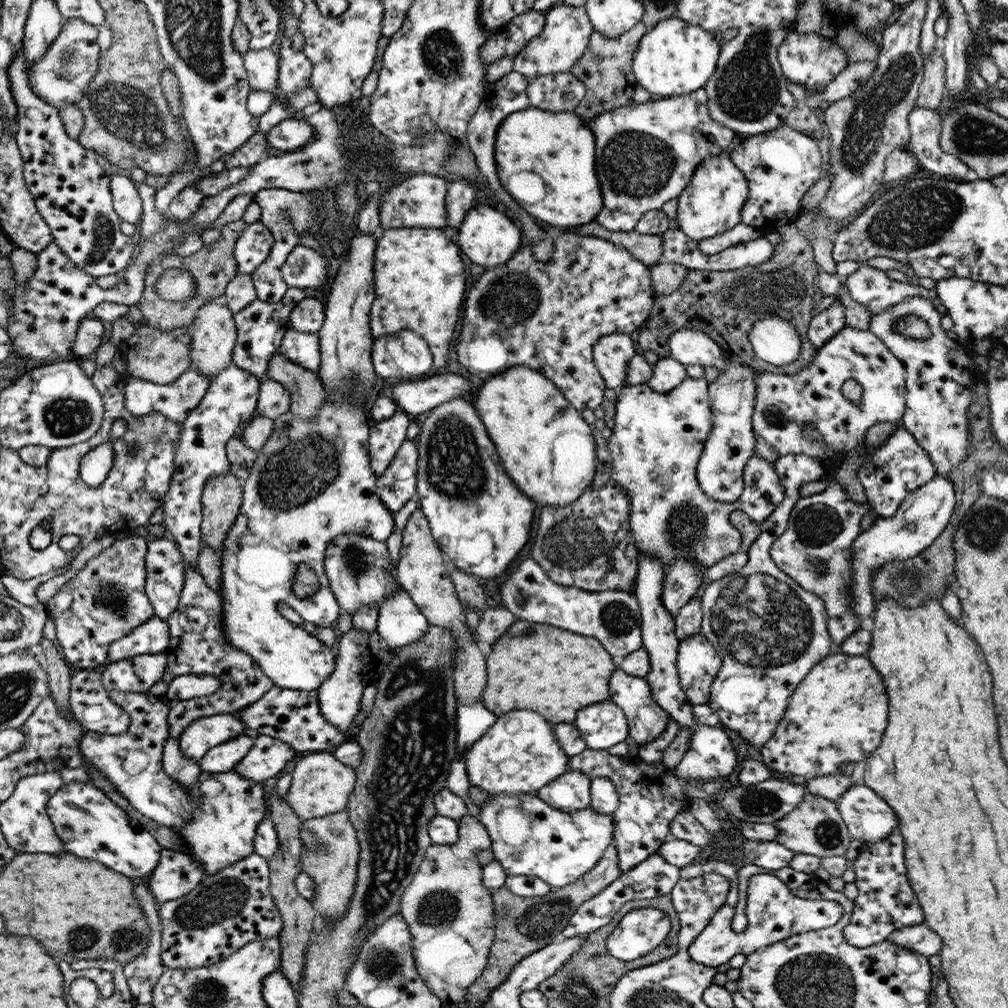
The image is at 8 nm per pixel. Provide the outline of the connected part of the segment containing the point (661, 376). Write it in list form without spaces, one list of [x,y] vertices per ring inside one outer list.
[[[672,357],[660,358],[653,366],[653,374],[646,386],[654,393],[666,394],[674,391],[686,378],[687,366],[679,364]]]

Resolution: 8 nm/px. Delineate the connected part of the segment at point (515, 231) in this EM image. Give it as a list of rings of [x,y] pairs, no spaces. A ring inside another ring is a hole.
[[[473,206],[455,233],[455,241],[462,253],[474,264],[495,267],[510,260],[522,242],[522,230],[510,219],[510,214],[499,207]]]

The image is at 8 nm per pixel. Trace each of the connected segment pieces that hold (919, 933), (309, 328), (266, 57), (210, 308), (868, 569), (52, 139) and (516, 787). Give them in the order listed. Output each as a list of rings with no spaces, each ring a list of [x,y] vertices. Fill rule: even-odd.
[[[925,923],[918,924],[918,926],[899,928],[892,932],[888,939],[907,949],[912,949],[912,952],[927,957],[934,956],[934,954],[939,955],[943,947],[940,935],[937,935]]]
[[[318,294],[301,300],[290,313],[291,328],[300,332],[317,333],[325,317],[325,303]]]
[[[272,49],[249,50],[244,54],[248,80],[251,80],[253,89],[271,92],[273,97],[279,94],[279,54]]]
[[[220,296],[203,304],[188,328],[191,336],[191,368],[198,368],[204,376],[214,378],[233,361],[235,343],[238,342],[238,322],[234,313]]]
[[[936,475],[932,480],[910,492],[903,504],[890,518],[878,518],[872,527],[859,535],[851,544],[851,568],[853,585],[851,586],[851,610],[861,622],[868,620],[874,612],[872,594],[873,572],[886,562],[908,560],[917,557],[928,548],[948,526],[956,506],[956,490],[949,477]]]
[[[20,50],[18,55],[15,56],[14,63],[10,66],[10,79],[11,79],[11,88],[12,96],[14,97],[14,102],[17,106],[17,126],[15,136],[17,137],[17,144],[21,152],[21,157],[23,158],[23,177],[34,197],[35,205],[37,206],[38,212],[42,215],[42,218],[46,221],[46,224],[50,227],[50,230],[54,233],[54,240],[60,245],[60,248],[63,249],[71,261],[82,268],[85,273],[88,273],[90,276],[95,277],[96,279],[101,276],[108,276],[110,274],[115,275],[117,272],[126,270],[128,268],[128,262],[132,260],[132,252],[134,252],[134,238],[128,238],[120,232],[120,217],[118,213],[113,209],[113,198],[111,193],[111,183],[112,183],[112,164],[107,158],[104,158],[104,155],[96,152],[95,149],[86,148],[84,145],[81,145],[76,138],[69,137],[66,129],[66,125],[63,123],[62,117],[59,115],[59,109],[55,105],[48,104],[47,101],[44,101],[32,88],[30,83],[30,73],[28,73],[27,64],[25,63],[25,54],[24,51]]]
[[[514,710],[498,718],[465,752],[468,780],[489,794],[536,794],[551,780],[566,773],[569,758],[558,744],[550,724],[536,712]]]

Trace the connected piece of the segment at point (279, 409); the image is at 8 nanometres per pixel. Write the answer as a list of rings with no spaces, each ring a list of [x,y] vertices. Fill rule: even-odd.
[[[266,379],[259,390],[257,414],[273,421],[291,410],[290,392],[278,382]]]

